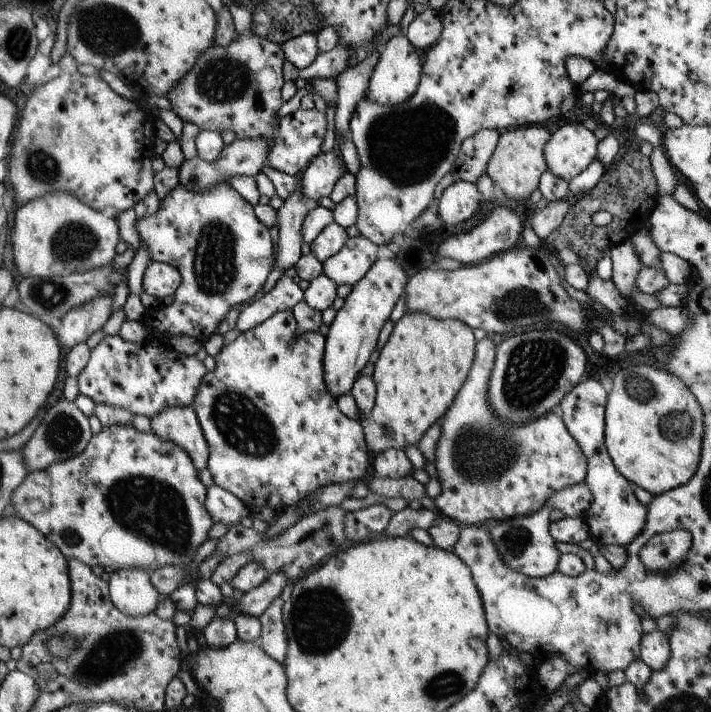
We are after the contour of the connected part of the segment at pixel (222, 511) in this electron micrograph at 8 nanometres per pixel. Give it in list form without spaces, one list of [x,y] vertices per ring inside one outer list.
[[[215,484],[206,489],[204,507],[212,522],[221,522],[227,528],[249,516],[248,508],[229,491]]]

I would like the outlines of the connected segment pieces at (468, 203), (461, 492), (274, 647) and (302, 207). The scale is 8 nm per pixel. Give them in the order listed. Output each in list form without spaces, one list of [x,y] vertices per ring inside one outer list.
[[[458,180],[443,189],[437,200],[436,214],[443,224],[467,225],[481,201],[483,199],[475,183]]]
[[[483,337],[475,343],[474,348],[475,358],[463,386],[443,413],[440,435],[434,448],[434,466],[440,491],[433,502],[441,517],[451,519],[459,526],[491,525],[510,518],[532,515],[544,506],[544,502],[554,492],[583,483],[586,475],[584,454],[567,432],[557,410],[517,426],[496,417],[488,401],[488,380],[493,368],[495,346],[489,338]]]
[[[274,598],[258,616],[260,622],[259,646],[271,658],[283,664],[287,652],[287,639],[282,621],[282,600]]]
[[[298,176],[295,189],[283,199],[283,204],[276,210],[278,241],[274,264],[283,270],[293,267],[301,256],[301,225],[305,215],[317,206],[317,201],[302,195],[301,189],[302,184]]]

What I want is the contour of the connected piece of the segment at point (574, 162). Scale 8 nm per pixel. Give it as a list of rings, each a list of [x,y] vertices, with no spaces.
[[[581,123],[558,126],[543,147],[547,170],[563,180],[571,180],[596,158],[598,142],[594,132]]]

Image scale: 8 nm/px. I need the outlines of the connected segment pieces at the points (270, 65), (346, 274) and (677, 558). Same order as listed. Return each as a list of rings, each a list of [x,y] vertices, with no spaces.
[[[253,33],[235,35],[224,47],[220,48],[214,42],[204,53],[197,55],[192,67],[185,73],[178,83],[174,84],[164,96],[169,101],[171,109],[182,121],[195,124],[201,131],[220,132],[232,130],[235,138],[256,139],[263,137],[268,142],[268,150],[274,143],[275,126],[273,118],[275,112],[283,103],[280,88],[284,83],[281,73],[284,68],[284,56],[280,45],[262,39]]]
[[[347,236],[337,254],[324,260],[322,274],[336,285],[352,287],[369,270],[377,258],[377,245],[364,236]]]
[[[673,529],[653,535],[638,552],[650,577],[672,571],[683,560],[690,547],[690,534],[683,529]]]

